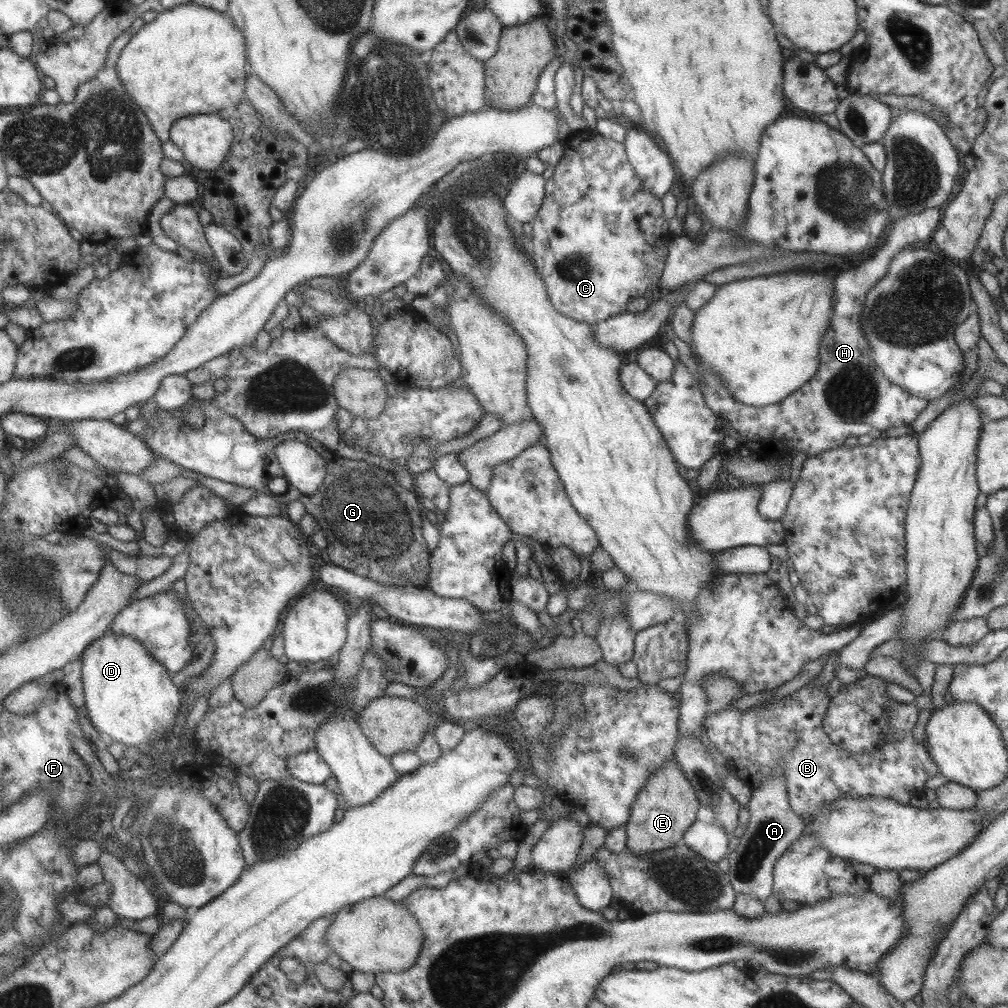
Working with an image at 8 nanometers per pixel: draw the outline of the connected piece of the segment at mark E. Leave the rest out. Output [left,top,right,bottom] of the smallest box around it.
[625,759,699,855]

